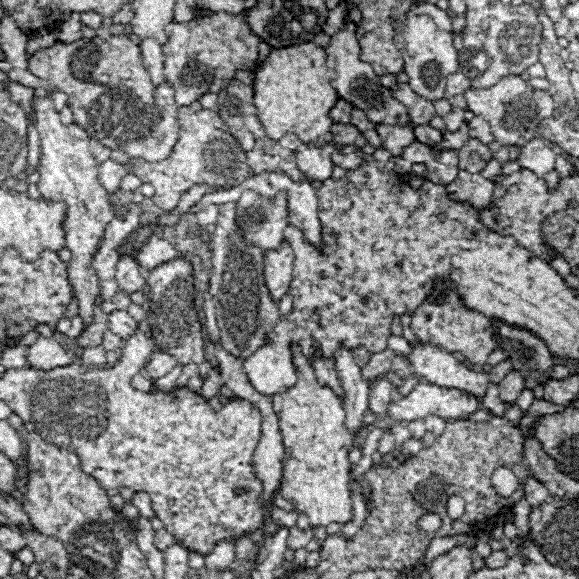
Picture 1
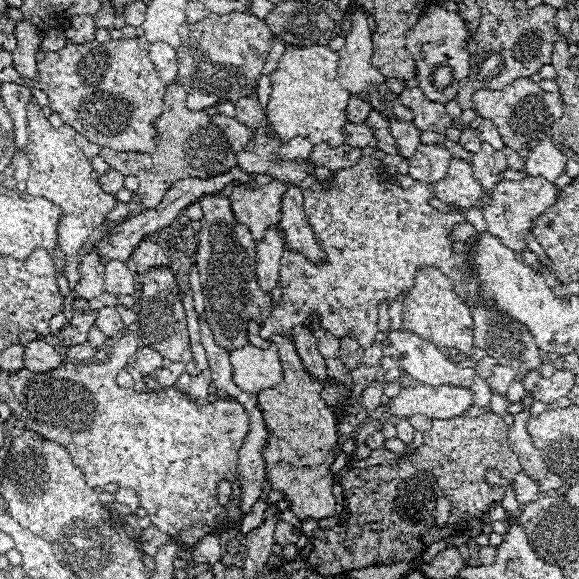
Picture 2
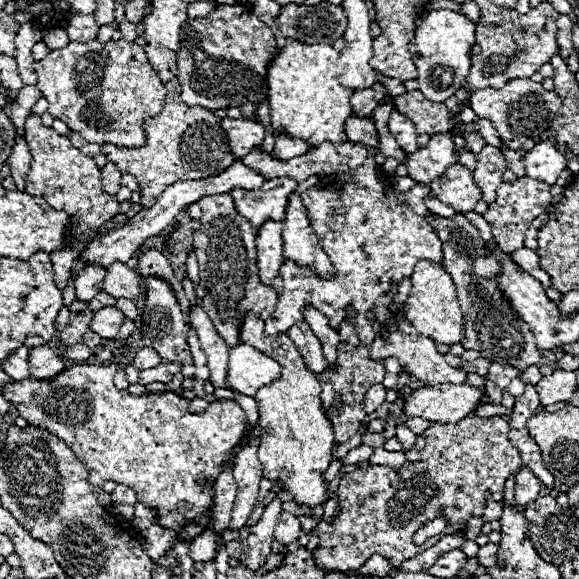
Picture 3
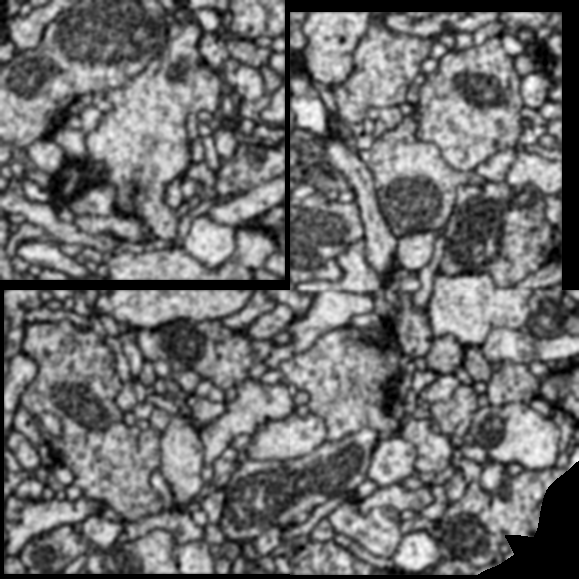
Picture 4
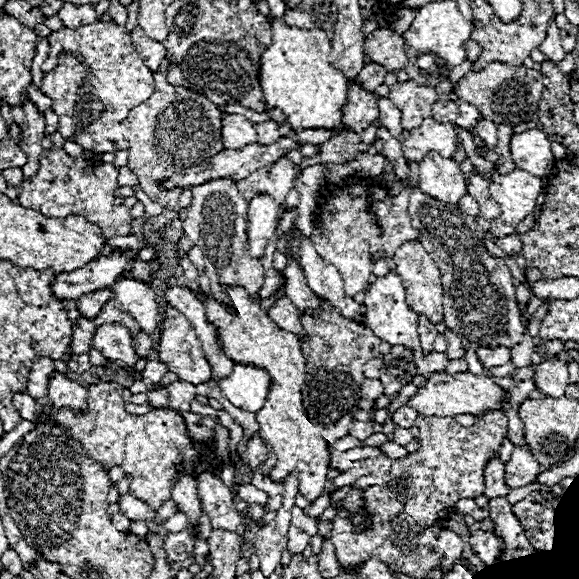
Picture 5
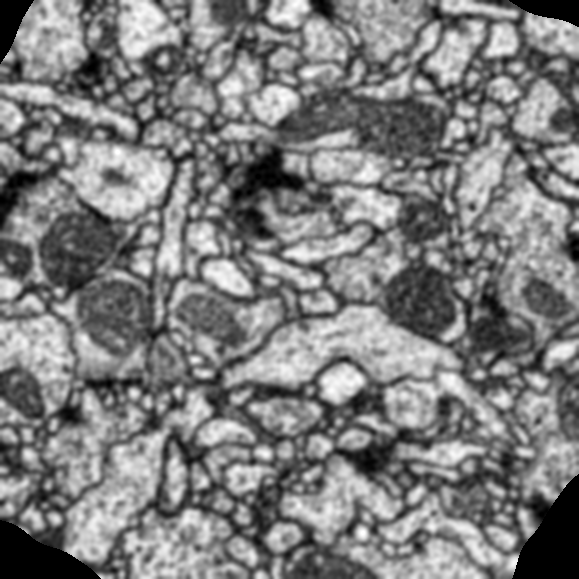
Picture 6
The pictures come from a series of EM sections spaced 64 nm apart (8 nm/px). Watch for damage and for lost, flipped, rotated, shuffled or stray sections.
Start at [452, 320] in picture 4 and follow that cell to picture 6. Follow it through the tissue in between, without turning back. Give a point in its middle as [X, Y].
[116, 179]

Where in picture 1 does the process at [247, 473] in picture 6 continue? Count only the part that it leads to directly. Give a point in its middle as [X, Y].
[123, 323]

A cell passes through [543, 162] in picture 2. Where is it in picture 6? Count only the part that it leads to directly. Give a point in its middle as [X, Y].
[286, 10]

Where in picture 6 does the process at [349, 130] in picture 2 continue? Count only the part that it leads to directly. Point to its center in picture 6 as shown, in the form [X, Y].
[176, 138]

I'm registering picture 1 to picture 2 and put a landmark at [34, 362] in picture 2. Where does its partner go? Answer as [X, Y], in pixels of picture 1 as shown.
[46, 365]

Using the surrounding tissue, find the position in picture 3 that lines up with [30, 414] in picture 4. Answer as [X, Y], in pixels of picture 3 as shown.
[415, 557]

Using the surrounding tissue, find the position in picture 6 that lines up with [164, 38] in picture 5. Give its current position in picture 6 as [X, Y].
[24, 285]

